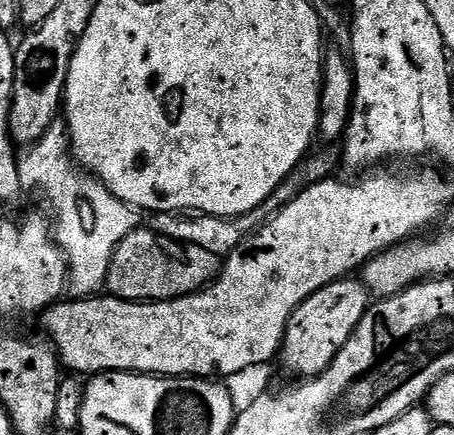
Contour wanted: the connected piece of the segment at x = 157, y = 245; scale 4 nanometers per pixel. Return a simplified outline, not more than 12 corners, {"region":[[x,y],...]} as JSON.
{"region":[[140,227],[121,239],[105,289],[172,301],[206,289],[220,254]]}

